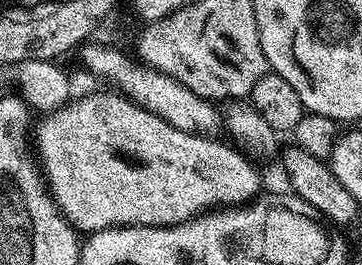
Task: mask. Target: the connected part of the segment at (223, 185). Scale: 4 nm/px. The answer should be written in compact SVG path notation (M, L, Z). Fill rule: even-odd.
M112 92L113 94L89 94L86 98L81 98L76 102L76 100L70 101L68 105L64 107L60 112L54 113L52 116L46 117L45 123L41 126L41 148L43 150L43 156L46 162L43 162L44 173L48 176L48 179L53 183L57 182L57 190L55 186L55 201L58 206L63 208L63 213L65 219L71 223L74 230L80 232L82 235L88 236L99 232L100 230L106 230L107 228L119 228L120 226L179 226L184 222L189 222L191 219L198 216L204 215L206 212L212 211L214 208L237 208L242 204L248 204L258 197L257 194L261 190L261 178L257 175L257 170L252 166L251 163L247 162L243 155L240 154L242 151L240 149L232 150L229 146L224 146L224 141L218 140L216 138L200 138L199 136L191 136L187 132L179 132L179 128L171 128L171 124L167 124L167 120L163 120L159 116L155 116L151 112L147 112L141 106L136 106L130 98L122 96L120 93Z

